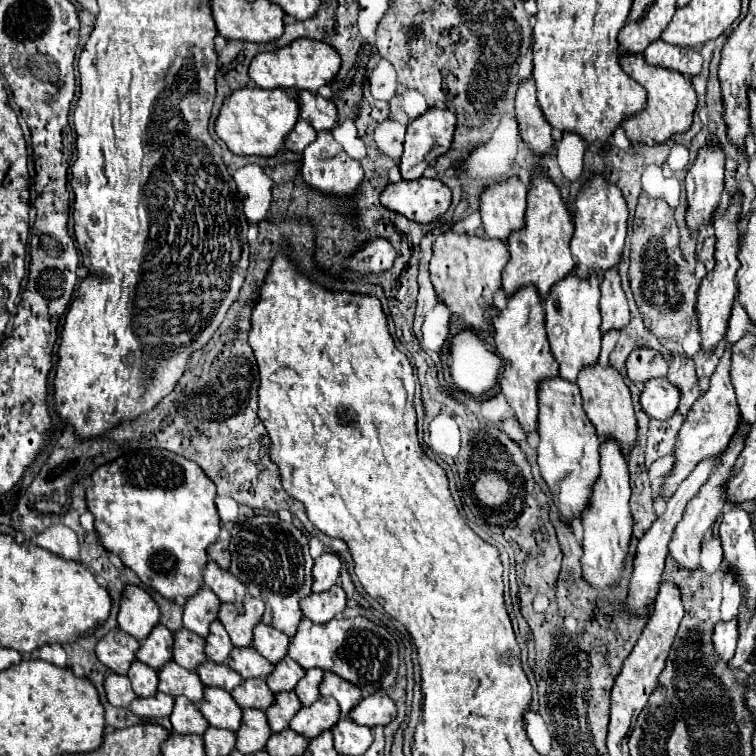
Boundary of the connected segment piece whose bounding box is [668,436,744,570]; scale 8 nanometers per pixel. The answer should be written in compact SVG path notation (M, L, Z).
M732 438L728 450L724 452L722 456L722 464L716 468L716 472L712 474L712 480L708 480L708 484L704 488L700 488L700 496L696 496L696 500L692 500L692 504L688 504L688 512L684 514L684 518L680 520L680 524L676 526L676 534L672 538L672 544L668 546L670 548L670 556L686 570L698 570L700 568L700 546L702 546L702 540L704 540L704 534L708 532L708 528L716 522L718 514L724 510L724 496L722 496L722 482L726 480L728 476L728 468L732 468L732 462L736 462L736 456L738 452L744 448L742 440L740 438Z

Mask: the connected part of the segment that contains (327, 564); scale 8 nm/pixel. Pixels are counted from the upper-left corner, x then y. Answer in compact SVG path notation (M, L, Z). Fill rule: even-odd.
M322 554L314 560L314 592L326 592L336 584L340 572L340 560L336 554Z

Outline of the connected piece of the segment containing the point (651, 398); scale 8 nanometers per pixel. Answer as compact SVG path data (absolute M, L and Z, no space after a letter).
M652 378L640 394L642 410L656 420L668 420L680 402L680 392L666 378Z

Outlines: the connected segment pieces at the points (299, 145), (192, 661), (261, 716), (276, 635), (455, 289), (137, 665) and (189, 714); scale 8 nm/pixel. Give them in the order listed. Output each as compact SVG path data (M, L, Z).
M300 120L296 124L296 128L288 134L288 140L286 140L286 150L292 150L292 152L302 152L312 140L316 140L316 130L312 128L312 124Z
M180 630L174 634L174 662L186 670L198 670L198 666L208 660L204 648L206 640L190 630Z
M244 710L244 720L242 720L242 728L240 734L236 734L238 742L236 748L242 754L252 754L252 752L260 752L264 750L266 742L270 740L272 730L268 728L268 720L266 714L260 710Z
M258 624L256 632L254 632L254 648L272 664L278 664L282 658L286 658L288 654L288 644L290 638L284 636L282 632L276 632L274 628L266 626L266 624Z
M442 232L434 242L434 256L430 260L430 280L434 284L436 296L444 302L450 314L464 318L468 330L492 332L486 320L486 310L494 302L494 294L502 288L502 270L510 260L510 252L504 242L478 238L470 234Z
M134 662L128 670L128 678L132 682L132 688L134 692L140 696L140 698L150 698L150 696L156 696L158 692L158 672L148 668L146 664L142 662Z
M182 696L176 698L176 708L170 716L170 722L172 722L172 728L176 734L198 734L202 736L210 724L208 720L202 716L202 712L188 700L184 700Z

